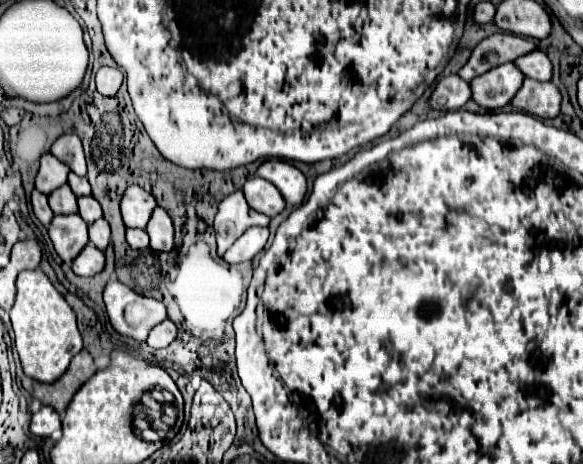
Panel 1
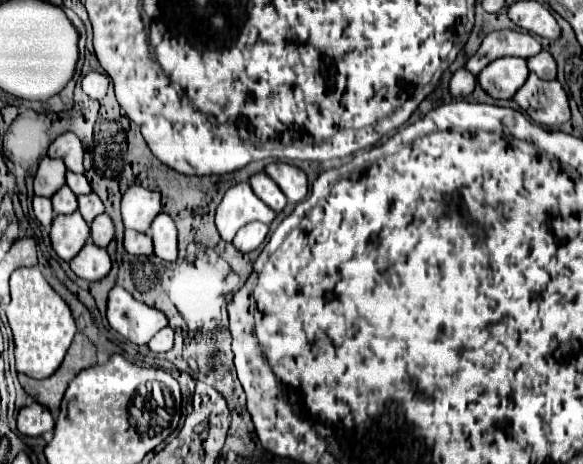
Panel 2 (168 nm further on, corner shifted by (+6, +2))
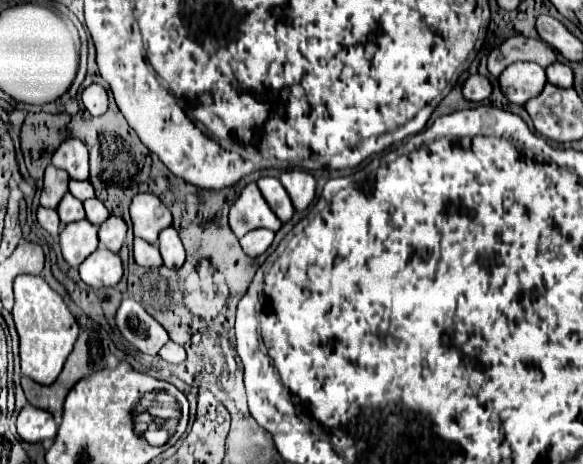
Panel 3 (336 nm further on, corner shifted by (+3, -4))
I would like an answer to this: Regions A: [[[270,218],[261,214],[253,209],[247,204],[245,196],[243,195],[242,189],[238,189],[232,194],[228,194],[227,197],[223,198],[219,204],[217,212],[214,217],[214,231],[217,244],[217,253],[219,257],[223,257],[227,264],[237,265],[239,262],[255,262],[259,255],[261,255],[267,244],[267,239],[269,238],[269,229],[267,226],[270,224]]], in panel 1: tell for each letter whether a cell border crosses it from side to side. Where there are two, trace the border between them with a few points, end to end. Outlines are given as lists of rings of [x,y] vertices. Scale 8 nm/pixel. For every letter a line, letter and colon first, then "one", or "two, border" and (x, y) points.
A: two, border (266, 227), (259, 225), (249, 227), (224, 252), (223, 256)

